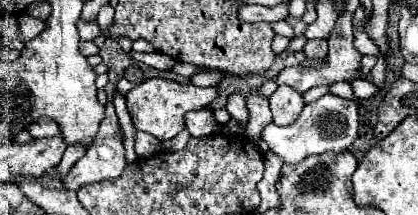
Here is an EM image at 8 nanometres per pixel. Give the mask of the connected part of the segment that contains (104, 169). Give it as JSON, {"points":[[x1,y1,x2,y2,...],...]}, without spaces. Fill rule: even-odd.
{"points":[[107,83,105,85,105,93,107,93,107,105,105,105,105,119,101,121,101,127,99,127,99,133,97,137,93,139,93,143,89,145,87,153,69,169,67,177,61,181,63,183,63,189,65,191,77,191,79,187,87,185,87,183,97,183,97,181,103,181,103,179,115,179,117,175,121,175,123,167,127,165,125,163,125,157,123,157,123,143,121,139,115,137,117,129,119,129,119,121,117,121,117,115,115,115,115,107,113,107,113,97,115,97,115,83]]}

